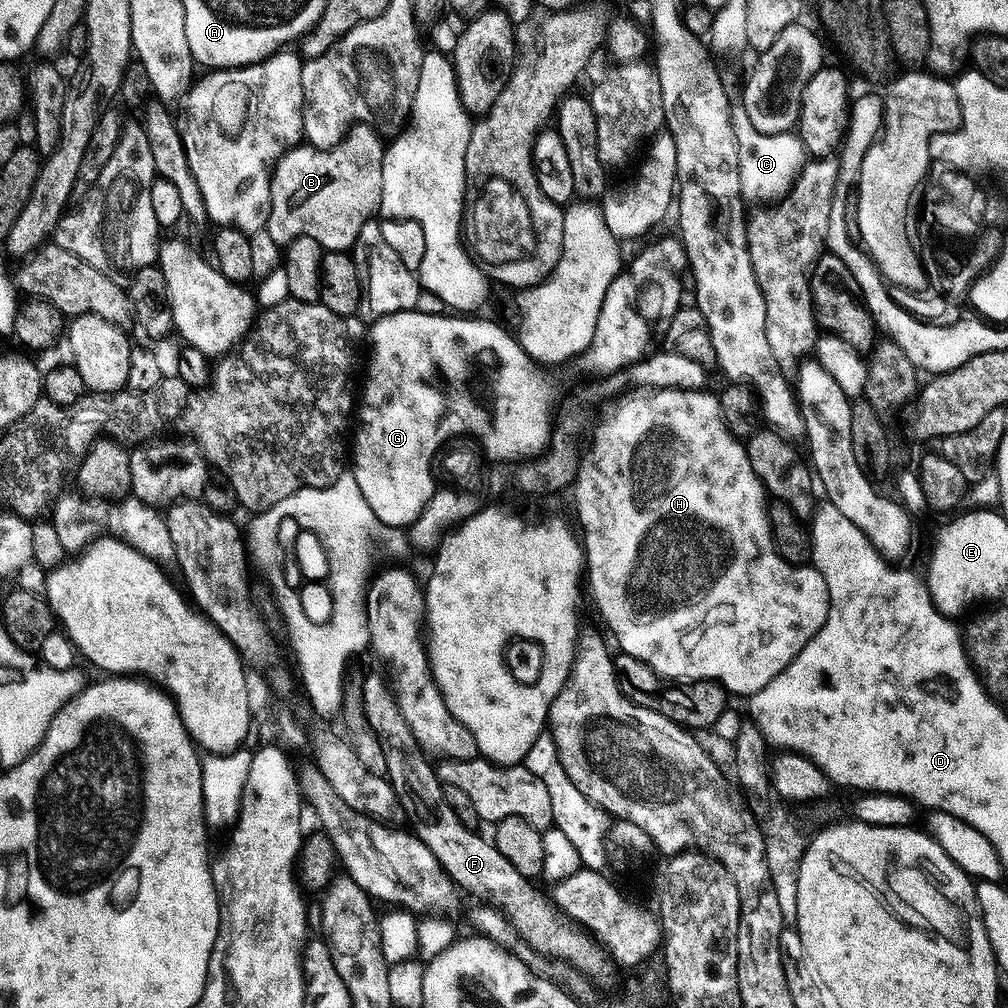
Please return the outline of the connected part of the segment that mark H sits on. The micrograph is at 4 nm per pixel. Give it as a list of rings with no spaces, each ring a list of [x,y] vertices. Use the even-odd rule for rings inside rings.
[[[633,387],[631,390],[624,392],[612,405],[614,405],[612,413],[609,416],[602,417],[597,422],[596,429],[592,432],[592,452],[584,452],[579,457],[576,479],[570,487],[572,500],[576,503],[576,516],[580,519],[581,529],[579,528],[579,531],[582,533],[587,591],[588,588],[592,591],[592,600],[596,603],[596,608],[600,611],[601,618],[608,623],[608,628],[612,631],[612,636],[616,639],[617,646],[621,648],[619,651],[623,655],[634,658],[639,664],[644,665],[651,675],[653,672],[654,675],[661,676],[664,680],[677,680],[680,686],[687,686],[699,680],[708,680],[719,684],[725,693],[732,695],[733,692],[736,696],[751,698],[758,690],[762,690],[762,686],[766,686],[778,674],[782,674],[782,670],[786,670],[786,666],[790,666],[792,659],[800,653],[802,646],[806,646],[806,642],[810,642],[810,638],[814,638],[814,634],[818,634],[818,630],[822,630],[822,626],[826,622],[828,603],[830,602],[830,594],[826,590],[826,582],[822,578],[822,574],[818,574],[816,568],[790,564],[788,561],[782,559],[779,552],[776,551],[776,542],[772,539],[772,525],[768,522],[764,485],[760,483],[759,478],[754,474],[754,466],[750,466],[747,447],[729,431],[728,423],[725,422],[724,415],[720,412],[719,399],[715,395],[711,396],[708,390],[688,391],[678,388]]]

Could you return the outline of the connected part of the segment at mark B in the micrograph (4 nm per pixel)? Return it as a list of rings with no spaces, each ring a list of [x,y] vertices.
[[[353,124],[349,128],[338,143],[332,148],[313,148],[311,146],[297,146],[288,149],[283,157],[276,161],[276,167],[272,169],[272,185],[270,186],[270,218],[266,225],[266,233],[279,246],[287,246],[294,238],[305,236],[306,238],[314,238],[314,242],[318,242],[321,248],[330,252],[342,252],[351,249],[352,243],[358,238],[358,230],[362,230],[362,226],[366,221],[373,219],[380,211],[380,199],[382,198],[382,162],[384,161],[385,141],[380,141],[380,136],[375,127],[367,124]]]

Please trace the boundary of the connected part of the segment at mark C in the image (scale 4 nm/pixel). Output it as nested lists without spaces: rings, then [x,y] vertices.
[[[743,106],[733,107],[732,125],[740,147],[740,191],[745,201],[772,202],[783,196],[806,160],[804,145],[801,144],[799,135],[767,136],[754,130],[754,126],[750,126],[750,118],[746,118]]]

